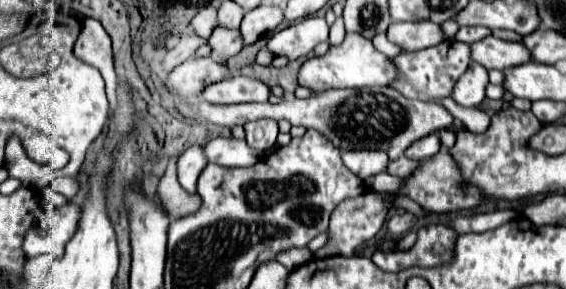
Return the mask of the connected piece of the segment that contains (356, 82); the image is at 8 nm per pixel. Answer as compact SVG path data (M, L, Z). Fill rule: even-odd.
M347 32L345 40L339 46L329 46L323 56L307 58L299 68L299 86L309 88L313 94L329 88L363 88L363 86L389 86L397 78L397 68L393 68L393 60L381 54L371 40L365 36L357 36L355 32Z

